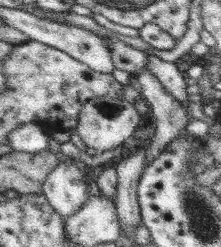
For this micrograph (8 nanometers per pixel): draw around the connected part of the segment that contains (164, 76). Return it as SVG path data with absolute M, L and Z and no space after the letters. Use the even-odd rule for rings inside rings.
M147 54L150 57L148 70L163 84L163 87L173 98L179 100L185 108L189 104L187 93L187 83L185 83L185 73L181 73L174 63L167 63L156 56Z

